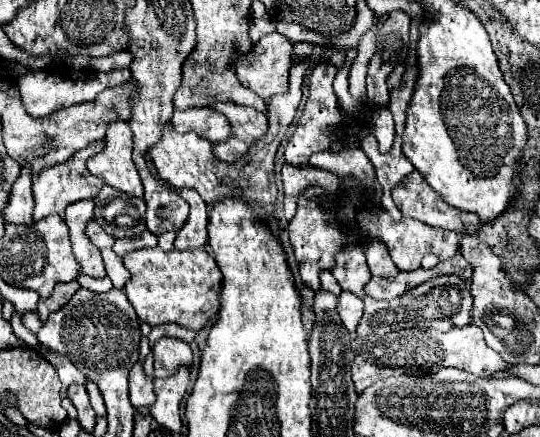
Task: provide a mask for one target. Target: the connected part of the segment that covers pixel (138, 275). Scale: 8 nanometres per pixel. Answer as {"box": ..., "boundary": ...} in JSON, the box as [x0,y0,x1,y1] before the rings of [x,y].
{"box":[122,246,222,330],"boundary":[[[156,246],[128,252],[122,260],[132,272],[124,292],[138,318],[150,326],[176,322],[188,330],[200,330],[218,312],[222,276],[214,256],[206,248],[164,252]]]}

